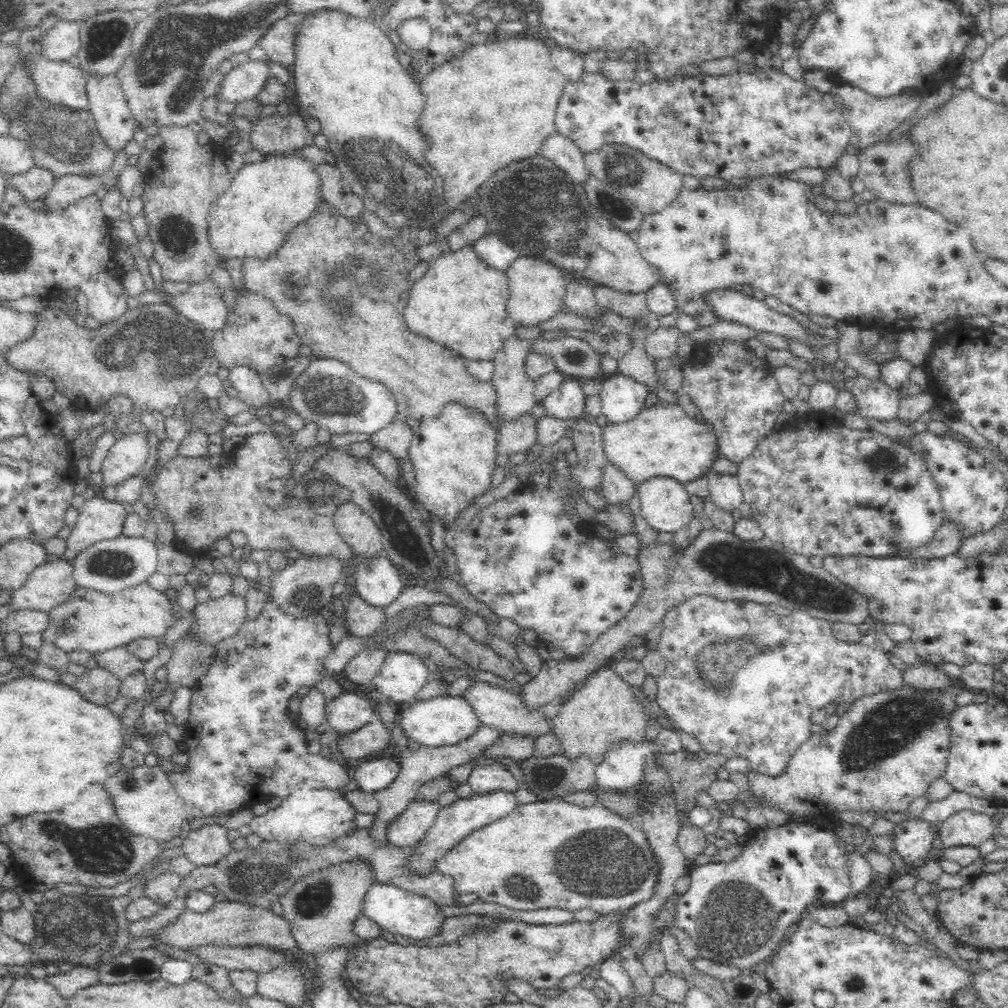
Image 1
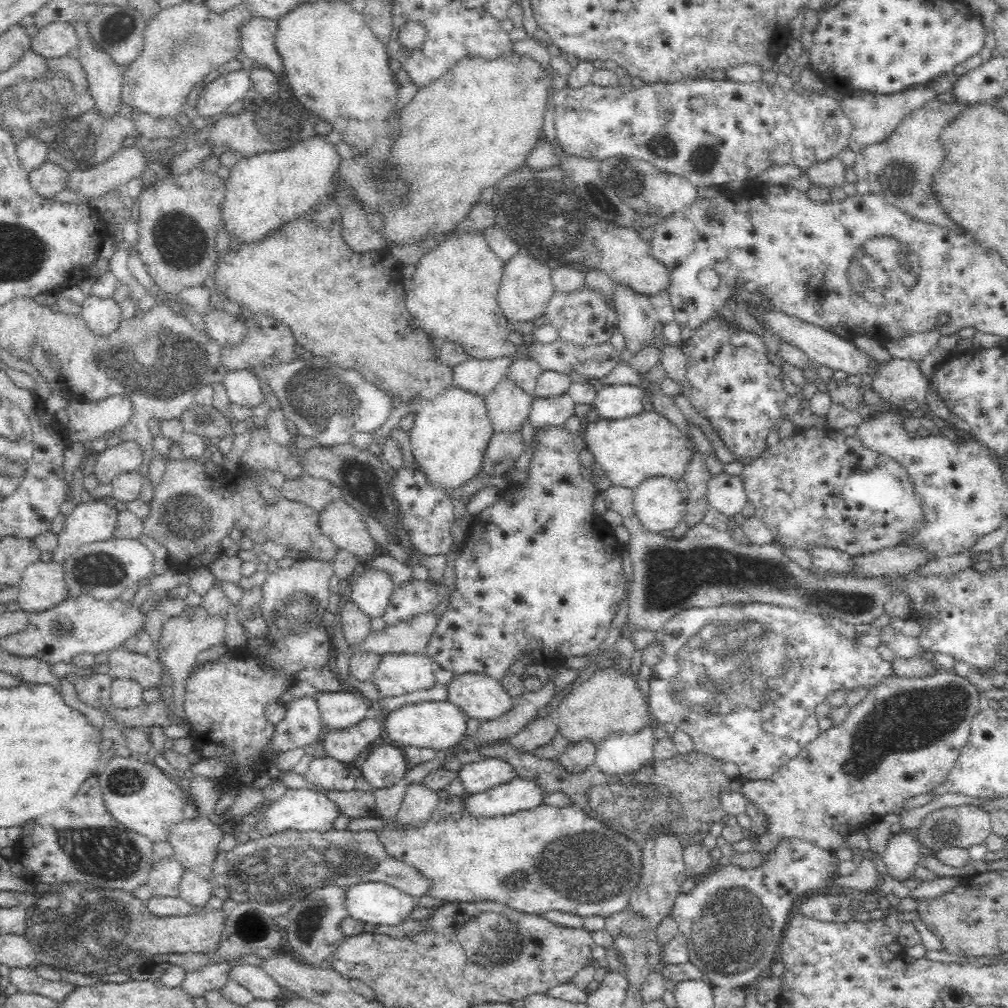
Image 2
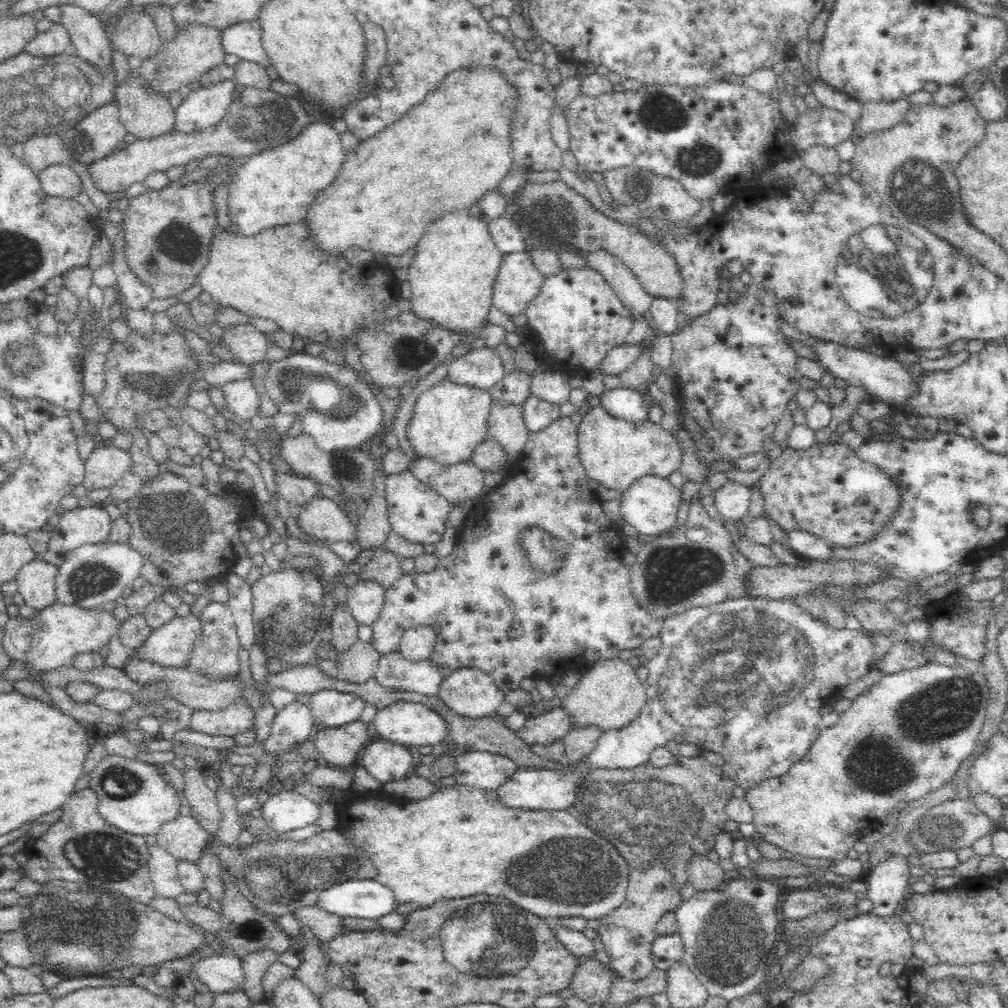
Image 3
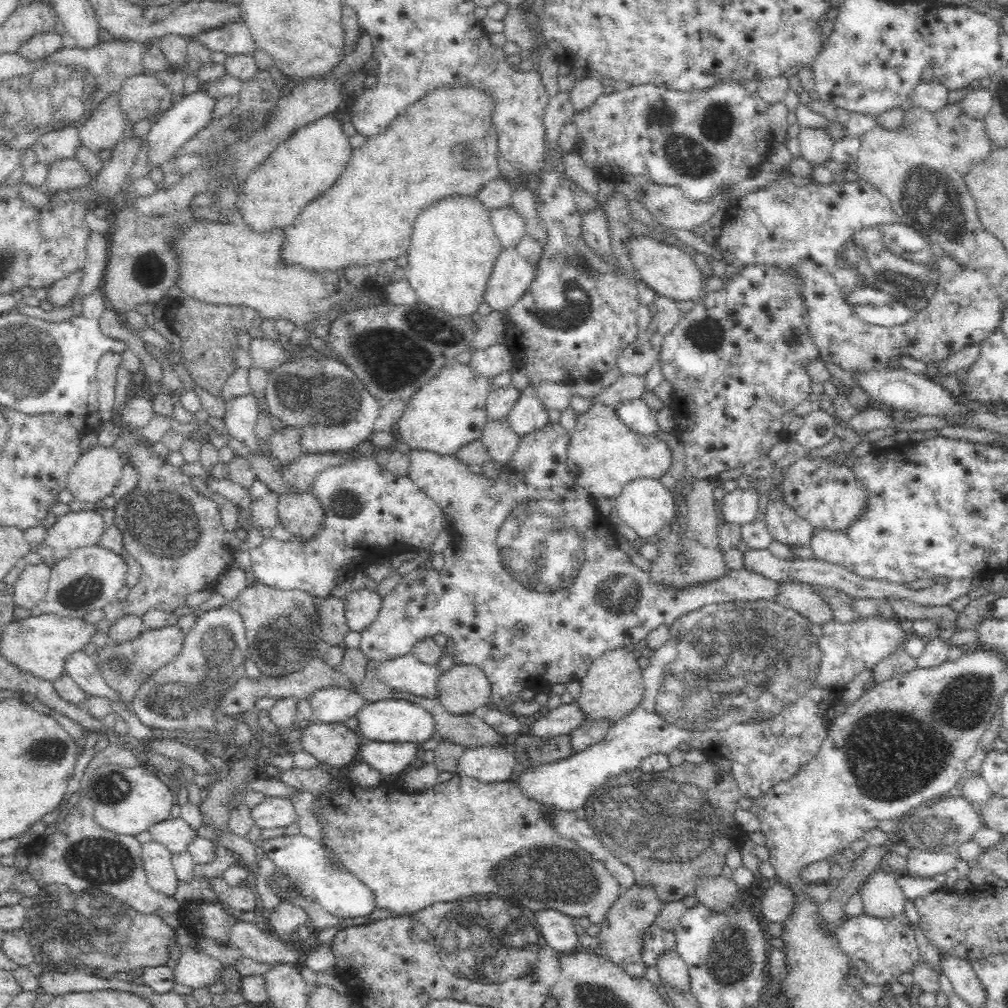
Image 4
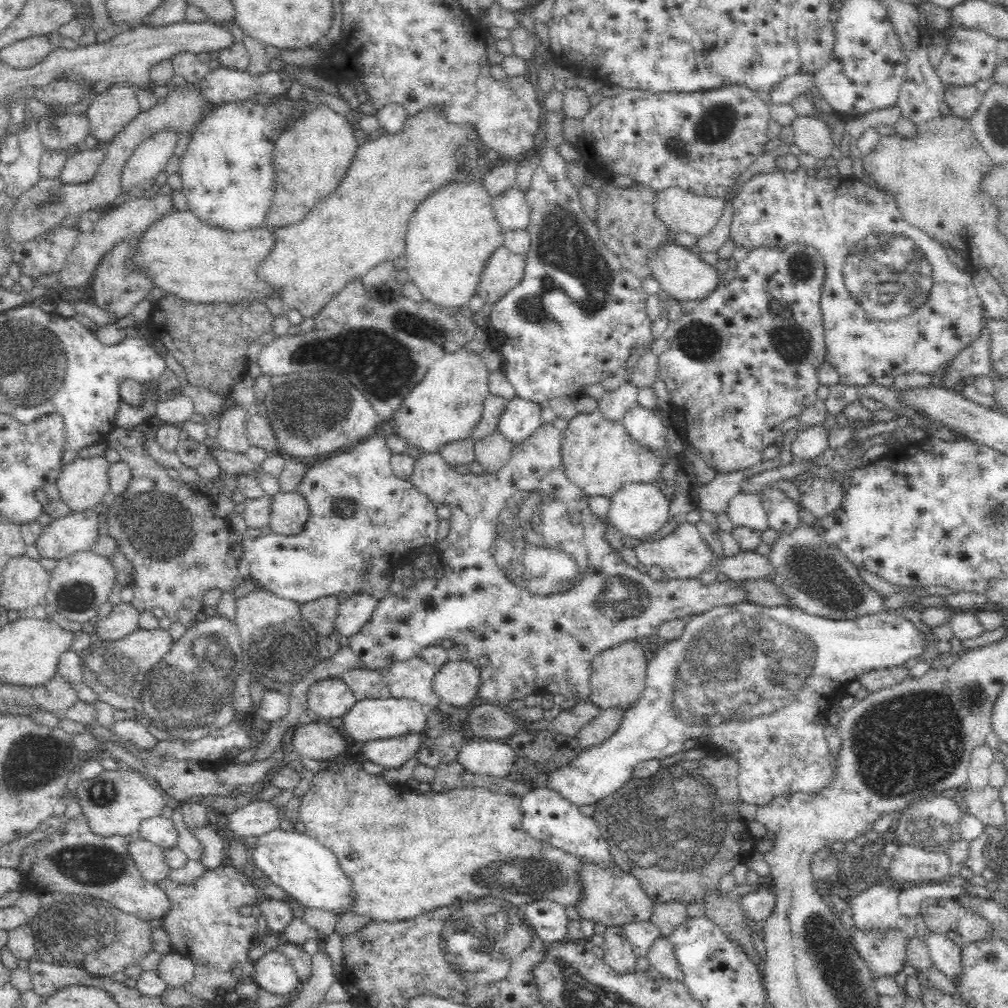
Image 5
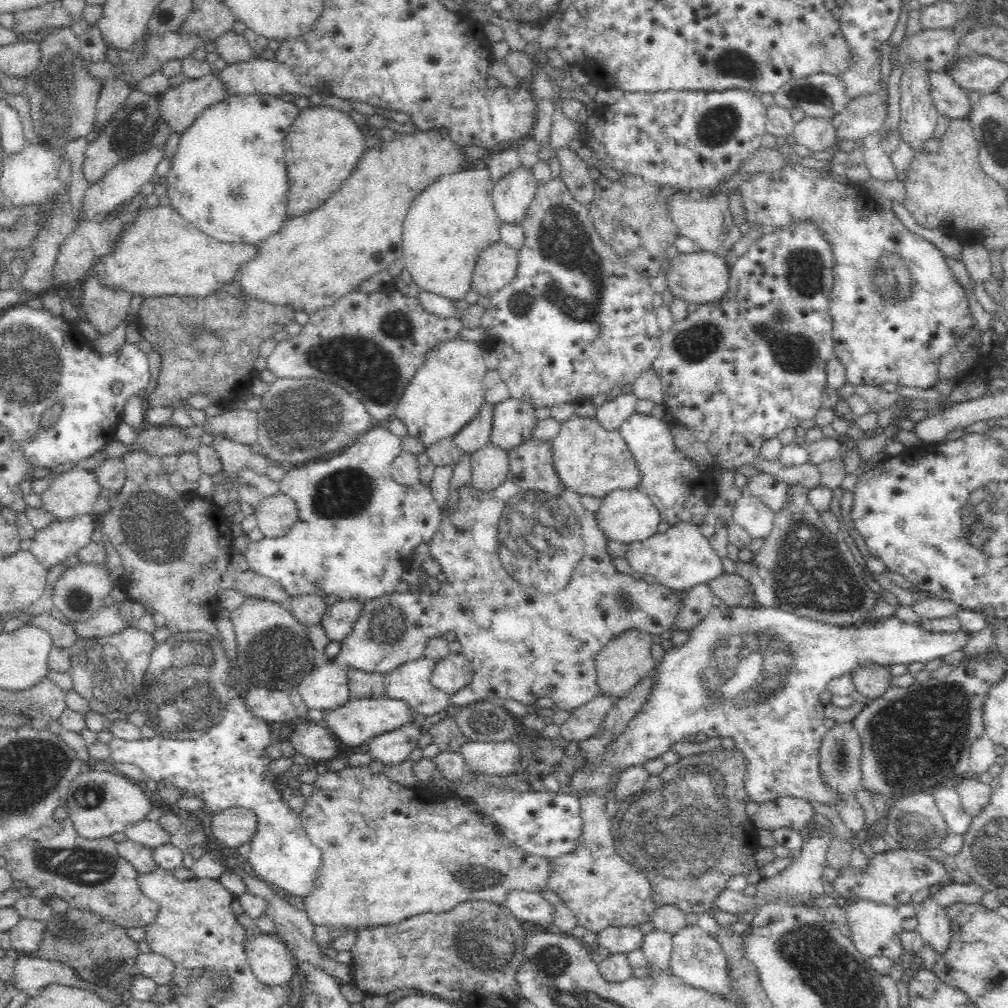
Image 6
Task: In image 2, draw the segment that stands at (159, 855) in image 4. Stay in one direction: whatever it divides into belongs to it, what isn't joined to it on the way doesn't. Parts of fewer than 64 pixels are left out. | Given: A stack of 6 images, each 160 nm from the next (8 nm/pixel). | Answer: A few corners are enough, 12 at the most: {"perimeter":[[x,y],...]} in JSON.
{"perimeter":[[156,858],[148,880],[153,894],[178,897],[184,867]]}

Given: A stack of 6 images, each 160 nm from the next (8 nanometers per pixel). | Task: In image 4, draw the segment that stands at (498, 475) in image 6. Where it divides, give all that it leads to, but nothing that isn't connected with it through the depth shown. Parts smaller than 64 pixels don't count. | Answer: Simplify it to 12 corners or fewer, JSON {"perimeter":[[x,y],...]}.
{"perimeter":[[506,418],[487,421],[479,439],[488,458],[508,462],[519,436]]}

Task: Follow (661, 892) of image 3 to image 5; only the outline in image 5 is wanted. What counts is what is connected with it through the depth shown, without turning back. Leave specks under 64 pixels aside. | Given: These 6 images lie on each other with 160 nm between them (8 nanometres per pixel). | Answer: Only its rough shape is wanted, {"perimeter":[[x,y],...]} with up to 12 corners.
{"perimeter":[[620,926],[605,927],[603,962],[618,974],[636,969]]}

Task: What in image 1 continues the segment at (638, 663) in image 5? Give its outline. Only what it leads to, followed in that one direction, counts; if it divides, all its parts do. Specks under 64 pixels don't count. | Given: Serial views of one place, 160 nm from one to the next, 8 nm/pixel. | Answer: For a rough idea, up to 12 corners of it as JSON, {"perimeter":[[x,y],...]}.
{"perimeter":[[607,664],[552,720],[568,759],[645,740],[634,688]]}

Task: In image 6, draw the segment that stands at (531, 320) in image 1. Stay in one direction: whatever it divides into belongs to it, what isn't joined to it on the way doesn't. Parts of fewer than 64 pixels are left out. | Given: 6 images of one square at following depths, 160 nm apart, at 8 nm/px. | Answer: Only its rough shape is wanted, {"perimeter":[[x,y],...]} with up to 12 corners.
{"perimeter":[[501,238],[472,268],[471,292],[490,297],[509,284],[518,249]]}

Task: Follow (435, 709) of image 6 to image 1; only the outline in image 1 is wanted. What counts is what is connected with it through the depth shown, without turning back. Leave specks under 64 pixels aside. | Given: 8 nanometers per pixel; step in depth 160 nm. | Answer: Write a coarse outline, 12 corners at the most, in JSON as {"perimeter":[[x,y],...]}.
{"perimeter":[[386,654],[370,692],[391,703],[412,701],[429,682],[424,660]]}

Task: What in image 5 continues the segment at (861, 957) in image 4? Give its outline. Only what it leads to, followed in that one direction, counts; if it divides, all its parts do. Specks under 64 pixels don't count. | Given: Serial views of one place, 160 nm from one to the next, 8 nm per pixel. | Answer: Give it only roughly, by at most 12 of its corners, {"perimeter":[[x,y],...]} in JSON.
{"perimeter":[[852,928],[853,945],[872,977],[893,976],[906,962],[906,933]]}

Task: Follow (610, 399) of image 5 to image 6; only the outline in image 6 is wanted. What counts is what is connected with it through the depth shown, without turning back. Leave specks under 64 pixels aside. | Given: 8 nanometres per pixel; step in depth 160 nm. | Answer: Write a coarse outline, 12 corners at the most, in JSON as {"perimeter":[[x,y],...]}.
{"perimeter":[[634,393],[616,396],[597,407],[604,429],[619,430],[636,410]]}

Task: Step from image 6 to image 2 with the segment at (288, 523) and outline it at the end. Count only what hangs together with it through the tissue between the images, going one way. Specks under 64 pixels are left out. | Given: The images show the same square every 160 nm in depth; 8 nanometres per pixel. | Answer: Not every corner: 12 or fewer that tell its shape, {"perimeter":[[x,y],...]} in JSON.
{"perimeter":[[342,500],[320,512],[318,527],[337,549],[377,556],[361,514]]}

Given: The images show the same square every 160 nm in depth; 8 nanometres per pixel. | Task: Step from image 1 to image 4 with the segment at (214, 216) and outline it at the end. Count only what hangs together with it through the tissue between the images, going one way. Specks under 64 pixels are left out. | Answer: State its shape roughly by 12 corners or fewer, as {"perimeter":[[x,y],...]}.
{"perimeter":[[333,115],[301,126],[244,180],[240,219],[292,224],[352,152]]}

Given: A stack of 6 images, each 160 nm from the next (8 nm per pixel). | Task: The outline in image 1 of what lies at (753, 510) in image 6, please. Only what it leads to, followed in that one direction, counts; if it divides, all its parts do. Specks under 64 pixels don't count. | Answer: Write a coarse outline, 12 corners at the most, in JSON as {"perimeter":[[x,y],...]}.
{"perimeter":[[708,473],[709,498],[739,513],[743,493],[737,476]]}

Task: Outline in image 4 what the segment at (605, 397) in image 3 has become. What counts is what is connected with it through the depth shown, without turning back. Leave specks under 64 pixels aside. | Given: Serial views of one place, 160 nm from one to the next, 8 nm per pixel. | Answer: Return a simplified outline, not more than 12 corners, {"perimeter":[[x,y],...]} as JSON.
{"perimeter":[[641,398],[621,402],[619,419],[638,435],[660,431]]}

